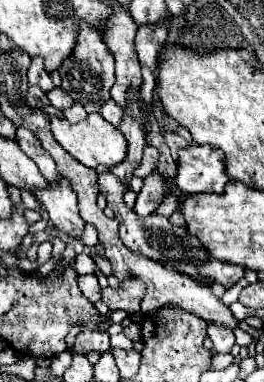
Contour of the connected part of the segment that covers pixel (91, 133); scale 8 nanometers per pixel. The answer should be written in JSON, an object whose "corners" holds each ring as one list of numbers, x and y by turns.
{"corners":[[92,113,88,115,84,121,72,125,72,123,62,123,62,119,58,117,50,117,52,123,52,135,54,139,62,145,64,151,68,151,76,161,80,161,86,167,96,167,96,165,118,165,120,161,124,161,126,153,128,153,128,143,126,137,120,133,118,127,108,125,108,121,104,121,104,117,100,117,100,113]]}

